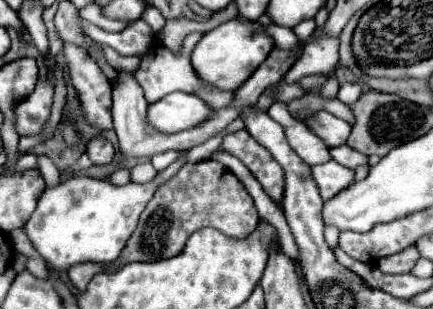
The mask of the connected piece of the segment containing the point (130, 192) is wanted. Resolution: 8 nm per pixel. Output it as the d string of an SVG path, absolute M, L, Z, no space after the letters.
M161 171L149 183L127 183L117 187L95 177L69 177L53 187L45 187L29 219L29 225L25 223L23 229L37 253L57 271L67 271L79 263L111 263L119 257L121 249L137 227L141 211L157 187L167 179L169 175Z

